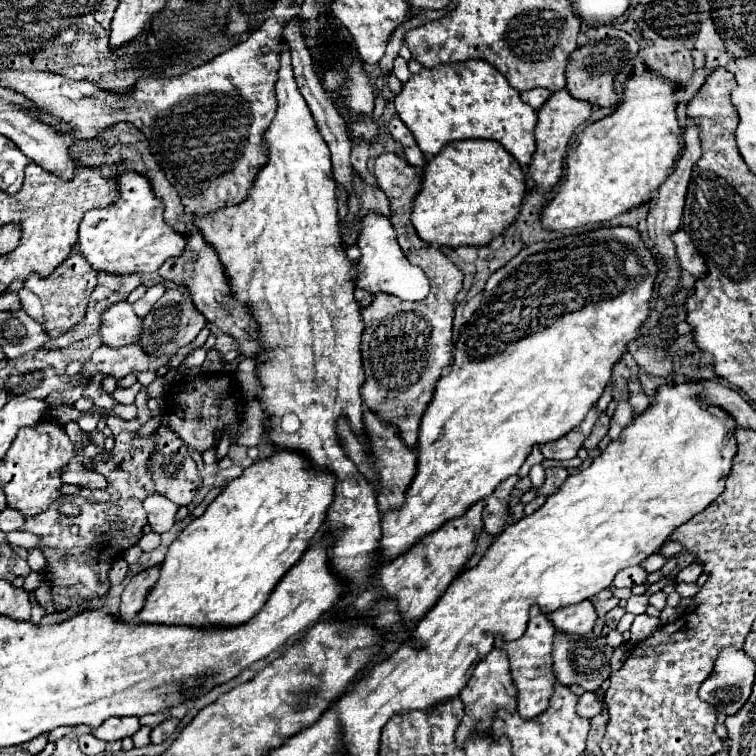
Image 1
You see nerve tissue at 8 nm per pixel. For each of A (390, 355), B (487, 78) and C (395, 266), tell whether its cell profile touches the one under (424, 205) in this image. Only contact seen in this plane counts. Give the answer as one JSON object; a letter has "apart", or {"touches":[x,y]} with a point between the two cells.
{"A":{"touches":[410,216]},"B":{"touches":[480,138]},"C":"apart"}

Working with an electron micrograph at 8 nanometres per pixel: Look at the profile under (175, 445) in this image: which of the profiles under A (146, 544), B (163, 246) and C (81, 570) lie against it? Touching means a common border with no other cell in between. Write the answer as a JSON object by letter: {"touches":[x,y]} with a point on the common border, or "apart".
{"A":"apart","B":"apart","C":{"touches":[146,464]}}

